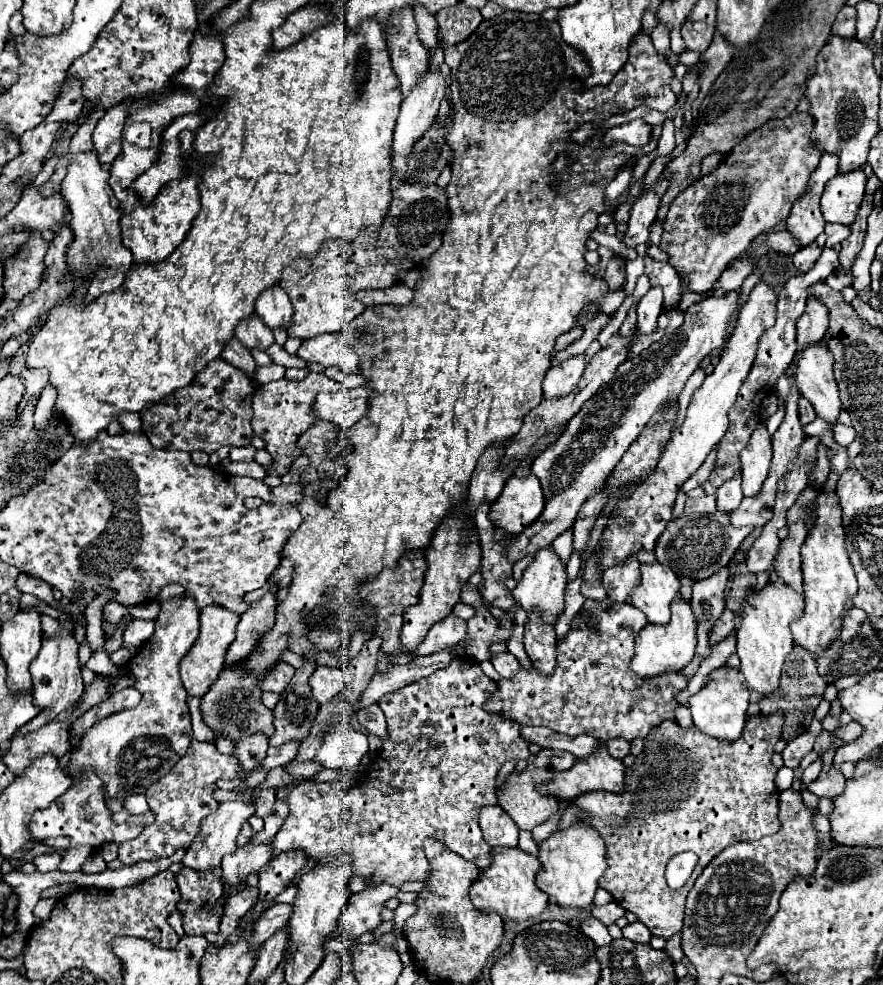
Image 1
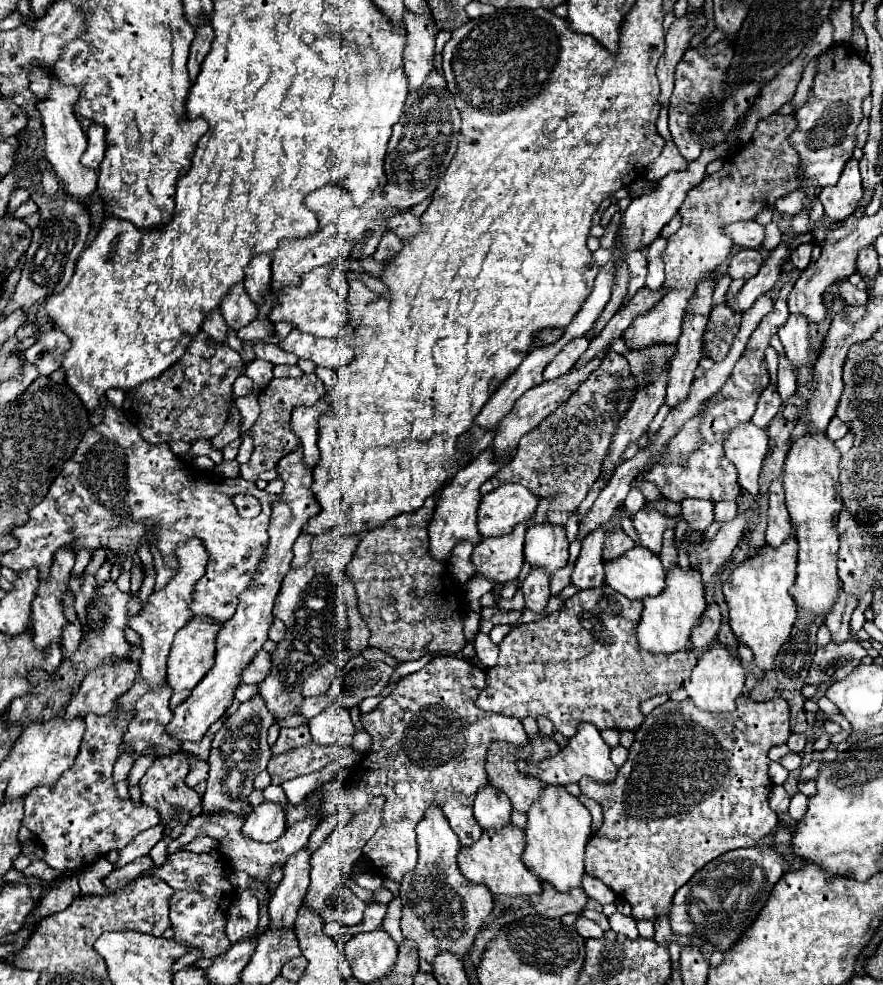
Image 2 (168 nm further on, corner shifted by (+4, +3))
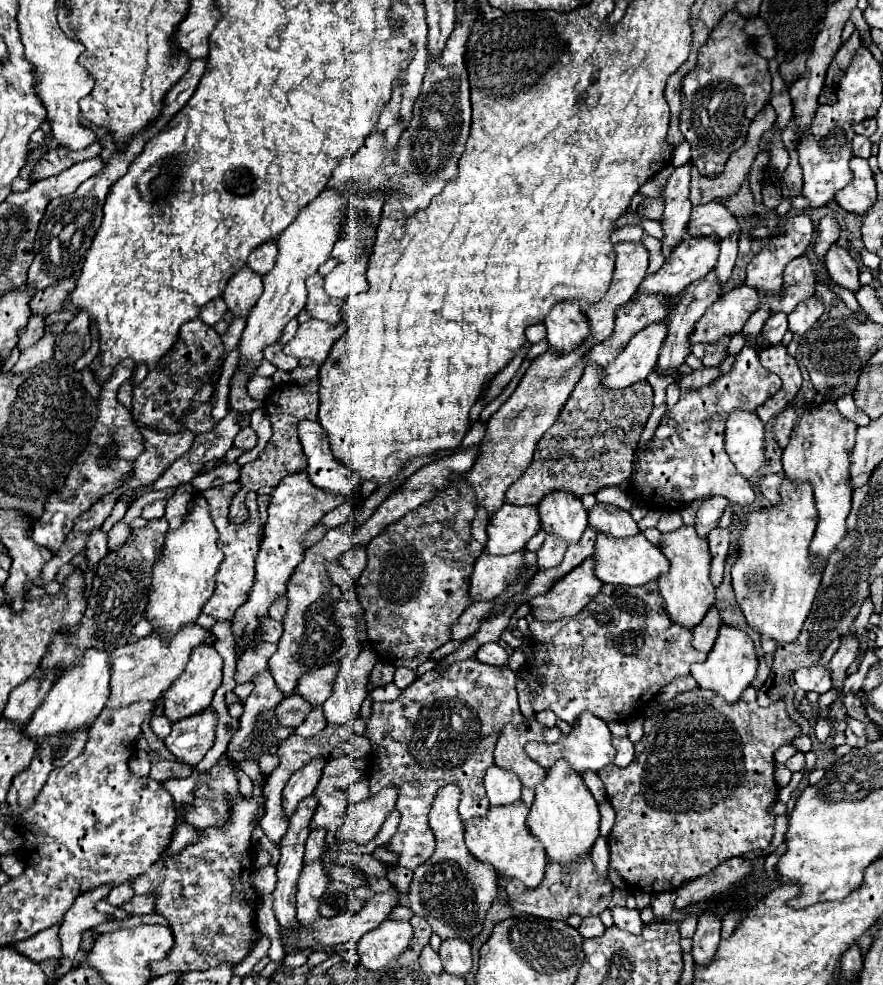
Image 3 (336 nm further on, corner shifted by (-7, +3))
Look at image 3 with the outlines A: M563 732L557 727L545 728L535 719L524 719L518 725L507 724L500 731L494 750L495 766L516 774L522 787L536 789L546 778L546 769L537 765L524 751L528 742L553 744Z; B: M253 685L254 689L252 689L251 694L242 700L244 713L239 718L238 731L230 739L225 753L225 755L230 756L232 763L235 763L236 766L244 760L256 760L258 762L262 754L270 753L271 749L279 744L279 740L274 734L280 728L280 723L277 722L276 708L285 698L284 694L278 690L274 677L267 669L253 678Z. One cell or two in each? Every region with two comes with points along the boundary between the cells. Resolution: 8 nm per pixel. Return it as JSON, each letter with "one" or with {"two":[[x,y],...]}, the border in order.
{"A":"one","B":"one"}

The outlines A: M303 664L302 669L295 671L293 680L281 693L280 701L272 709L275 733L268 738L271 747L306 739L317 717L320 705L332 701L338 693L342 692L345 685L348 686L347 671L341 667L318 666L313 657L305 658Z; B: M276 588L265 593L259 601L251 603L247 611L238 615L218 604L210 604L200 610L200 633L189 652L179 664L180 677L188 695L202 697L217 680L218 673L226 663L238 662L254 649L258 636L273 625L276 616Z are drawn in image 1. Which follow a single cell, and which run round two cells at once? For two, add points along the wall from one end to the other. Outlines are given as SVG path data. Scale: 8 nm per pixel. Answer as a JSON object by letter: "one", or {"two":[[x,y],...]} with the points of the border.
{"A":{"two":[[318,666],[309,674],[307,684],[312,696],[320,704]]},"B":{"two":[[240,615],[235,627],[235,637],[226,649],[224,659],[227,662]]}}

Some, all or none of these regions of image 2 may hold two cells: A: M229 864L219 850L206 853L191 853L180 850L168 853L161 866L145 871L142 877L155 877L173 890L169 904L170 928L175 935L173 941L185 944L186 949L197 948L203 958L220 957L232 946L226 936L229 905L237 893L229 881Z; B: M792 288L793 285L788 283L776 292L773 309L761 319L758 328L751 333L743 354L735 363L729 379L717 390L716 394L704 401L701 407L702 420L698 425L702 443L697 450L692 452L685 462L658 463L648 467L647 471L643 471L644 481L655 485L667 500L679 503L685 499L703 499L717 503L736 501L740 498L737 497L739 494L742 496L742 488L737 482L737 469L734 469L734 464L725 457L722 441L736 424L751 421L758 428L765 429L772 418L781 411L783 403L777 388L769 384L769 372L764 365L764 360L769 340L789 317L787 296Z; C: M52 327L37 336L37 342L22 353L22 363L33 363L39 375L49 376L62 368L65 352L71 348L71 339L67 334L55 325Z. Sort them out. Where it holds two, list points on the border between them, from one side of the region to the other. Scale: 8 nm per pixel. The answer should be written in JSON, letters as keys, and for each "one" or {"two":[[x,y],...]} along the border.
{"A":"one","B":{"two":[[768,383],[760,393],[750,420]]},"C":"one"}

